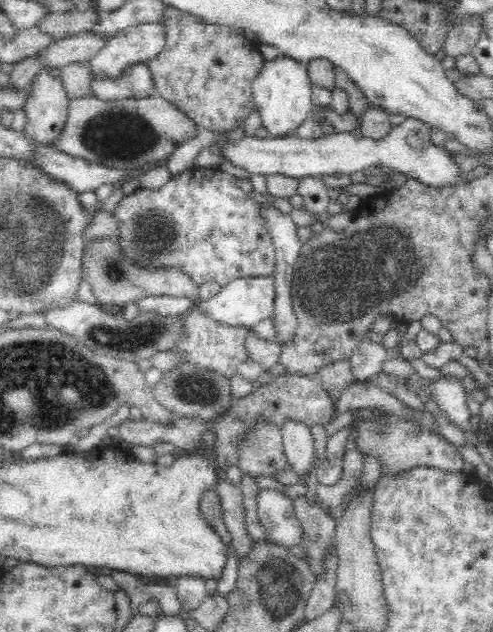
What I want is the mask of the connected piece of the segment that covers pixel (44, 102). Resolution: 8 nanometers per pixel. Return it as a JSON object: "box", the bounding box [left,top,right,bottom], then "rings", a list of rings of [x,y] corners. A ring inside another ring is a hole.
{"box":[23,66,68,145],"rings":[[[42,66],[30,85],[24,104],[28,114],[28,122],[23,130],[25,135],[48,145],[66,123],[68,101],[61,75],[52,76],[50,68]]]}

